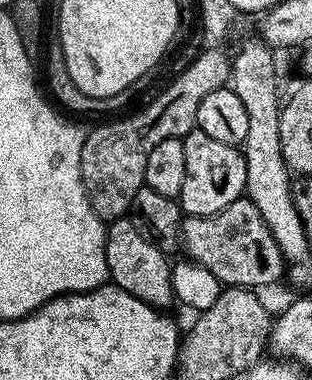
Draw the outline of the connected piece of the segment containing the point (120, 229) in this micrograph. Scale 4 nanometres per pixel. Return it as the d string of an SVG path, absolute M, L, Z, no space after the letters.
M129 217L112 220L105 233L105 256L112 286L118 291L131 293L131 297L145 303L150 309L165 309L163 307L174 306L173 268L170 260L160 251L152 238L131 220L132 218Z

